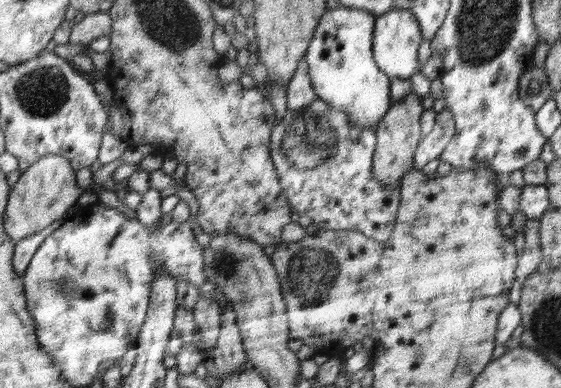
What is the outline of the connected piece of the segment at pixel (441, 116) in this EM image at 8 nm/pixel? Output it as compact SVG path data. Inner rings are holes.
M447 109L438 112L431 132L422 137L413 154L415 168L421 170L431 160L439 159L453 134L455 134L453 114Z

